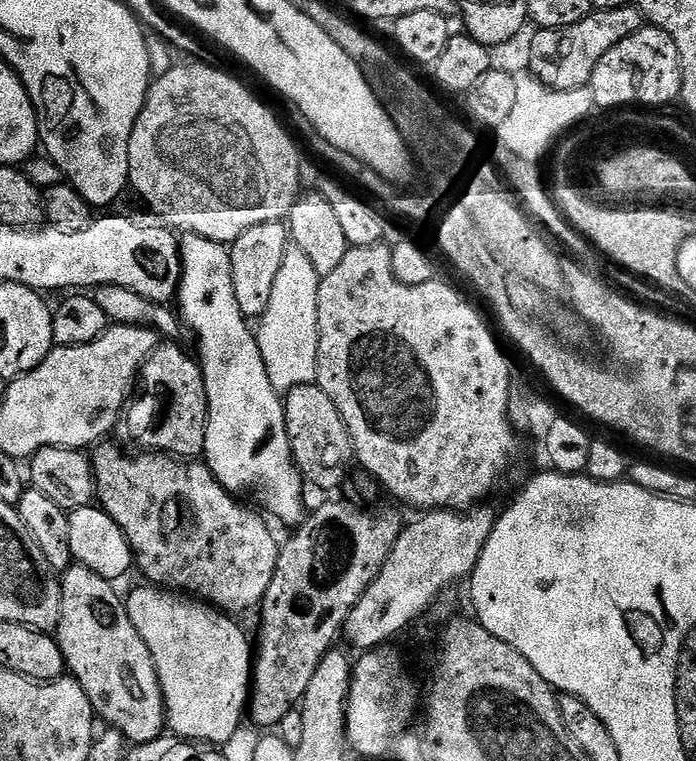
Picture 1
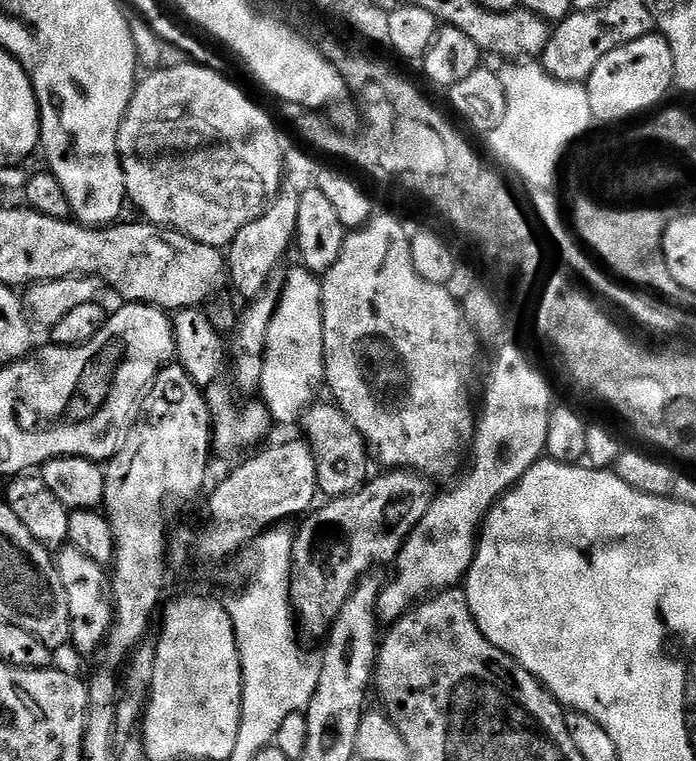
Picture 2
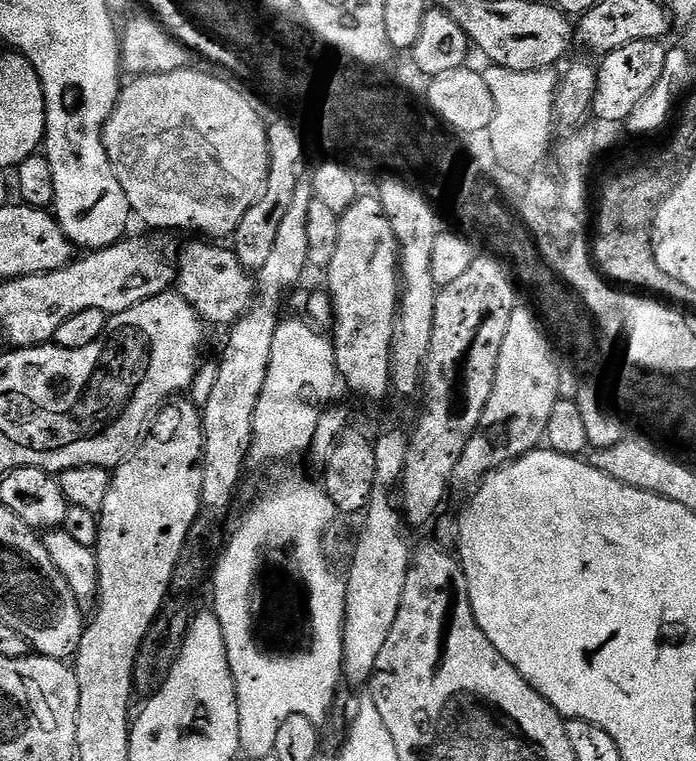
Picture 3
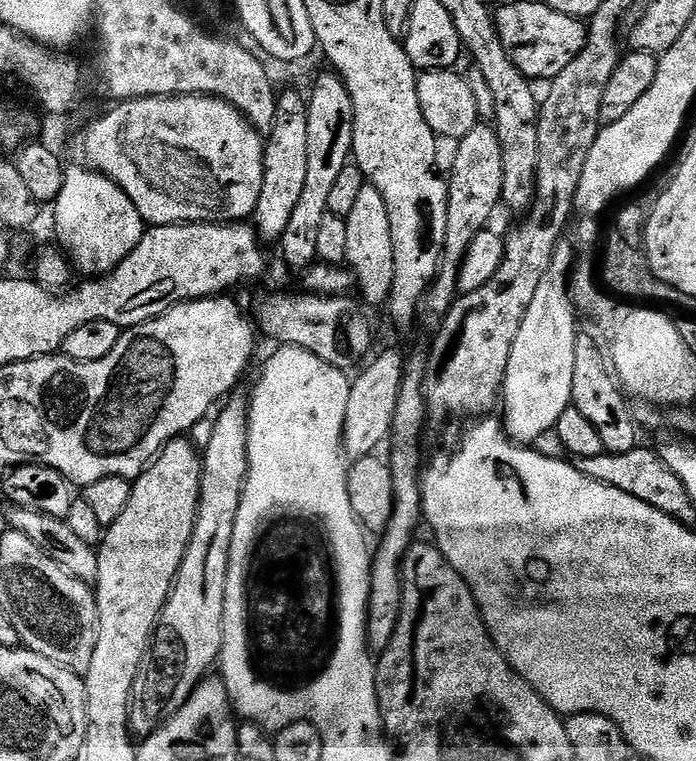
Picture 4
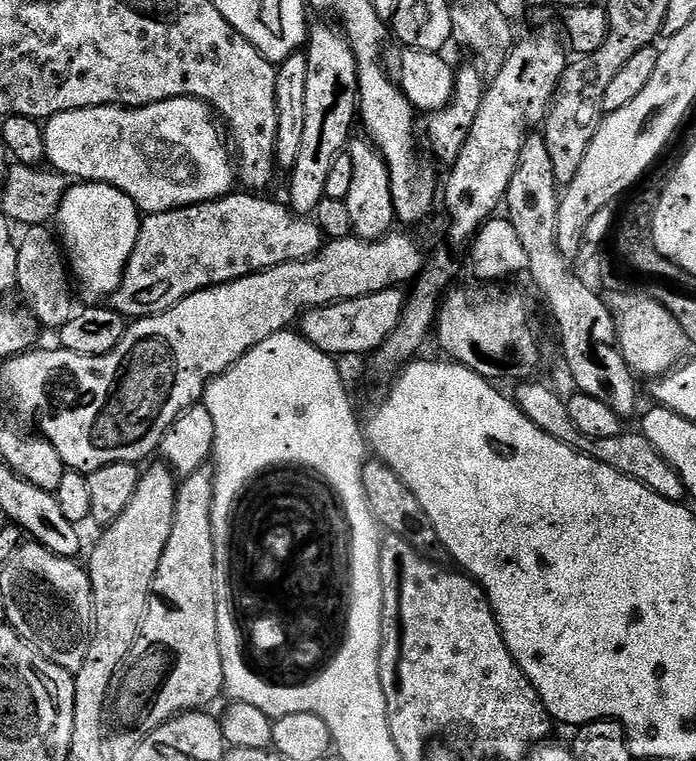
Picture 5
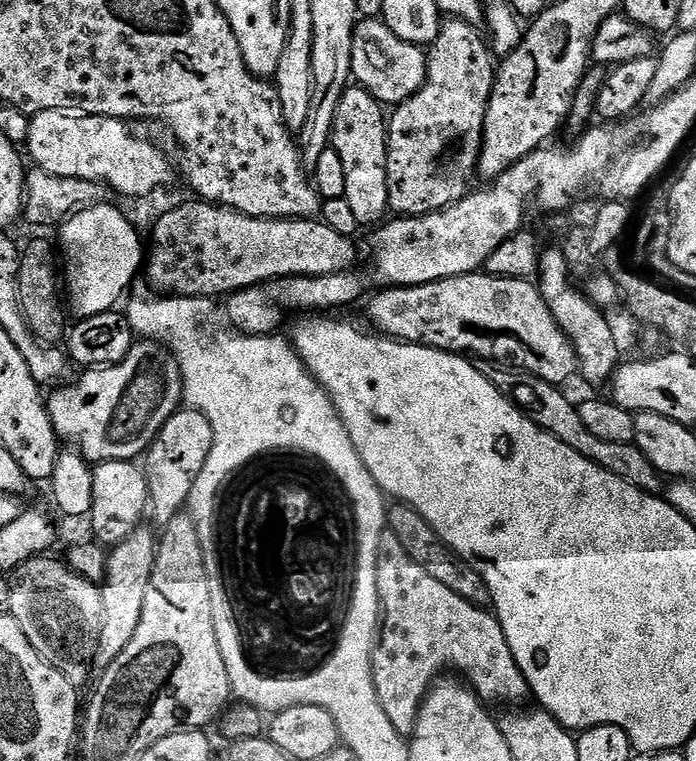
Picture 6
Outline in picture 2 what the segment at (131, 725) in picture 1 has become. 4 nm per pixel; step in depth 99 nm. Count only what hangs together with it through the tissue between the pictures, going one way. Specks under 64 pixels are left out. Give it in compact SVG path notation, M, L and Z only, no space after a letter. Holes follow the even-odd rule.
M71 546L59 549L55 562L57 570L60 571L62 586L66 586L66 598L70 602L71 647L76 647L84 656L90 655L91 652L99 653L114 619L114 601L110 591L109 573L105 565L94 562L94 558L86 558L86 554Z

